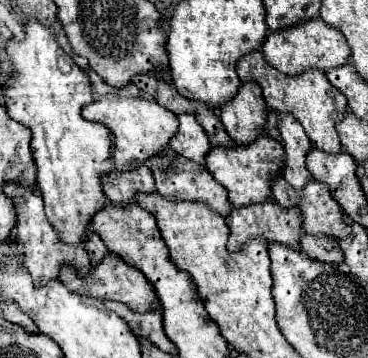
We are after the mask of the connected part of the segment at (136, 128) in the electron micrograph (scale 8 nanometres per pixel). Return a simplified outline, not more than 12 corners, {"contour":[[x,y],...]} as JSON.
{"contour":[[108,95],[82,115],[114,139],[118,171],[166,149],[178,117],[144,97]]}

